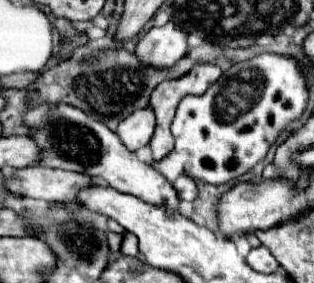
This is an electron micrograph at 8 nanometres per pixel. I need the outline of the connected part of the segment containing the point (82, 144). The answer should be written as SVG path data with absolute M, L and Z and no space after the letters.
M58 104L54 108L38 106L34 110L28 110L24 114L24 120L28 126L32 126L36 130L32 136L42 146L40 164L50 166L50 168L54 166L54 168L62 168L62 170L72 170L72 172L86 172L94 178L104 180L118 192L132 194L148 204L164 206L166 212L170 212L170 214L178 212L180 198L178 198L178 192L172 186L172 182L164 174L160 174L154 166L140 162L138 156L134 152L130 152L122 144L118 134L112 132L106 124L92 120L82 110L68 106L68 104Z

